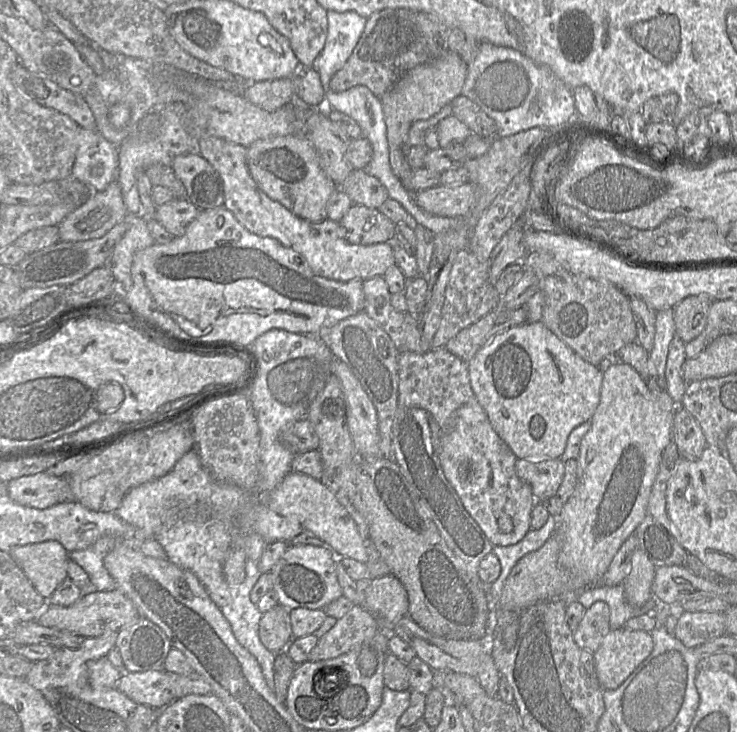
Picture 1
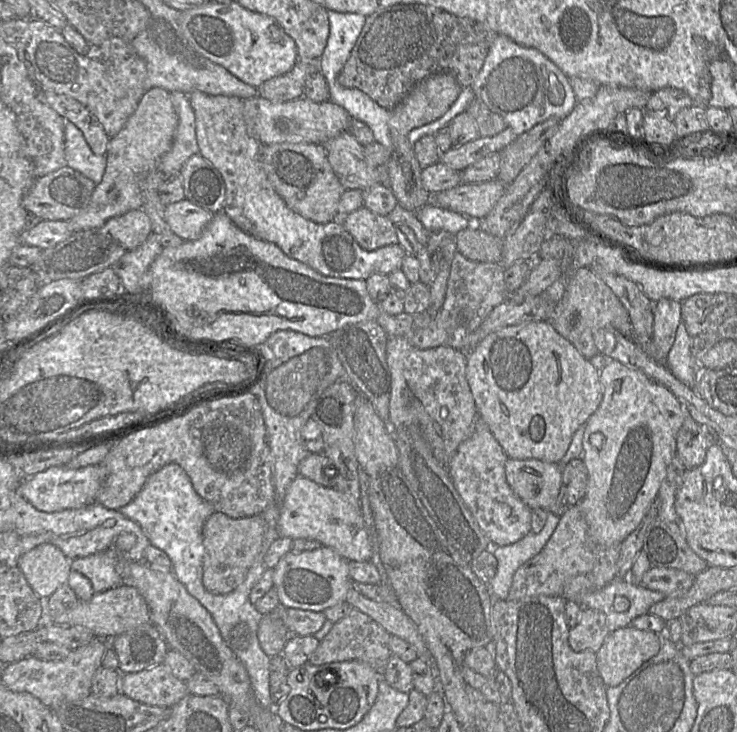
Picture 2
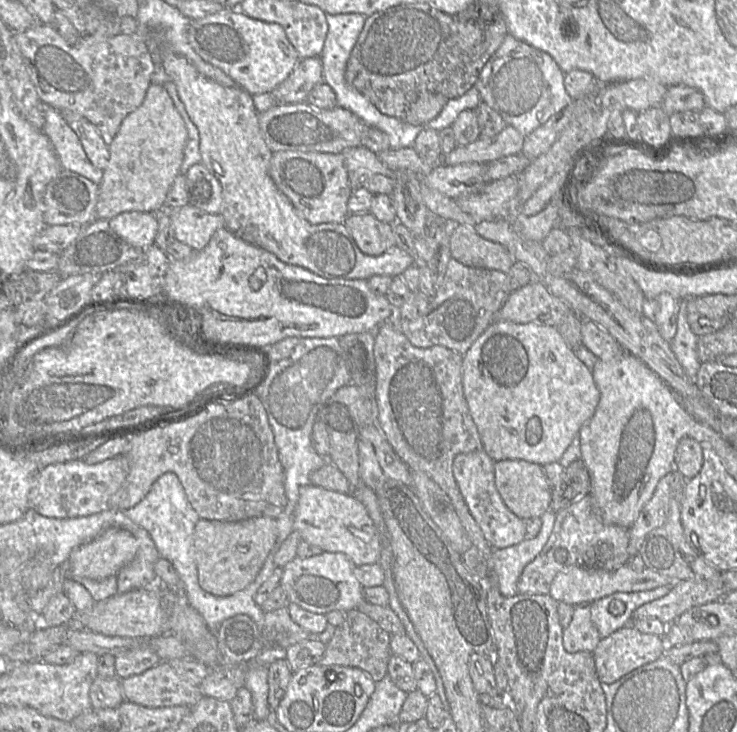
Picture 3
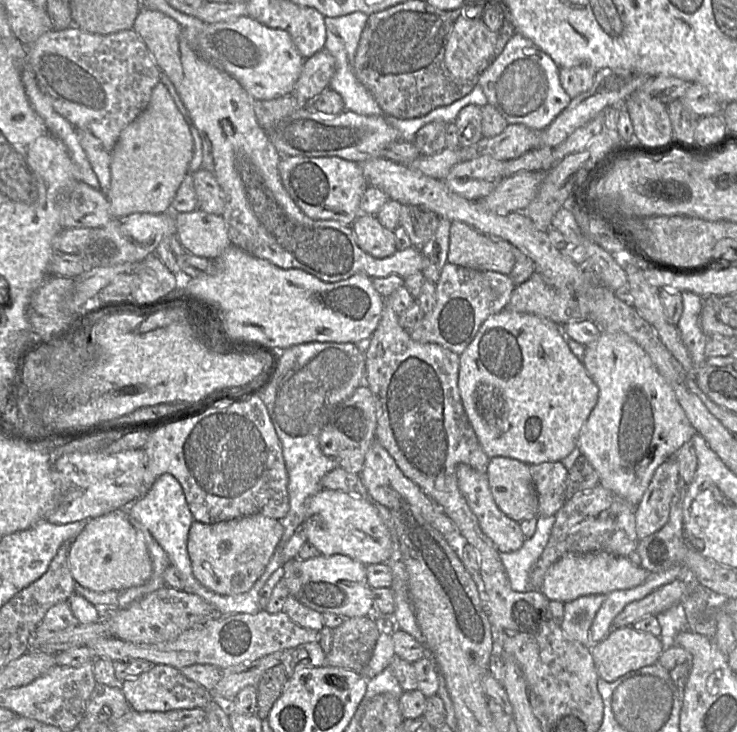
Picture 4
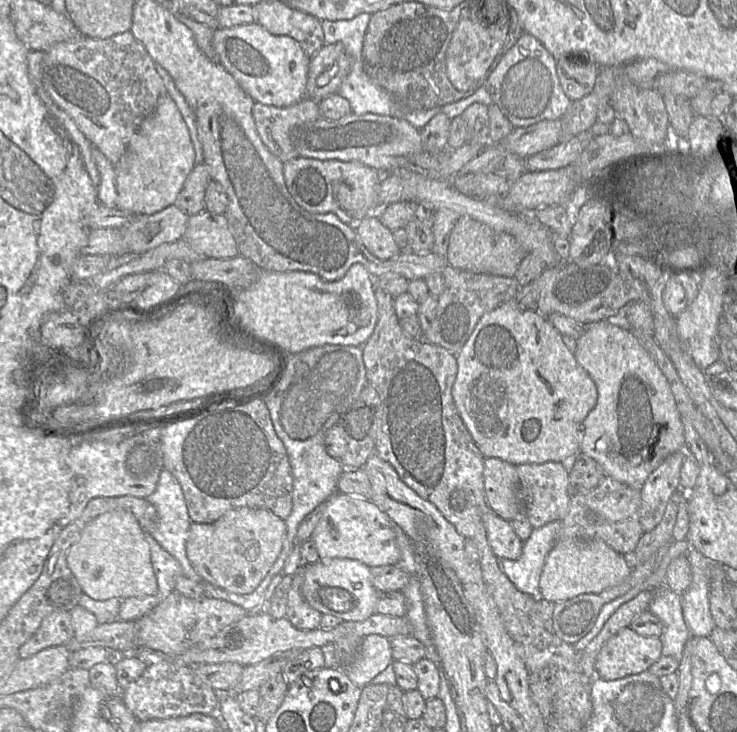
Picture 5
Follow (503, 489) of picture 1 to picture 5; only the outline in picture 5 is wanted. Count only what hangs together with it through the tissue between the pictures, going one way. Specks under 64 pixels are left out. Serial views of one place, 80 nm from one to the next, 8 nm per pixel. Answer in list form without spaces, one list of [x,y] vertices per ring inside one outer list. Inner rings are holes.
[[[485,504],[481,520],[486,530],[489,545],[498,559],[517,560],[522,554],[523,541],[515,533],[511,522],[499,517]]]

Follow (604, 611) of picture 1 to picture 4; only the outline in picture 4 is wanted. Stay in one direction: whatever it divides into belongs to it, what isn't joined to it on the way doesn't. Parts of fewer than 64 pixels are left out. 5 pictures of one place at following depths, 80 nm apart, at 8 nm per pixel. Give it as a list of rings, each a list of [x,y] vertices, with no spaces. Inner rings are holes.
[[[605,594],[587,595],[564,603],[564,616],[559,625],[568,639],[588,648],[595,645],[589,640],[589,631],[606,597]]]

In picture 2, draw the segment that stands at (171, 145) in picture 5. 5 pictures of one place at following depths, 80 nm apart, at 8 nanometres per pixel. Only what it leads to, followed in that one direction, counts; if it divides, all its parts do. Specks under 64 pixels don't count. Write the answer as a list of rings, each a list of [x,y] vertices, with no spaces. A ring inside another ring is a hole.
[[[159,87],[146,91],[122,130],[109,140],[102,181],[96,185],[87,207],[68,221],[73,233],[103,227],[113,217],[142,209],[144,191],[141,178],[154,171],[161,157],[170,149],[177,124],[170,93]]]

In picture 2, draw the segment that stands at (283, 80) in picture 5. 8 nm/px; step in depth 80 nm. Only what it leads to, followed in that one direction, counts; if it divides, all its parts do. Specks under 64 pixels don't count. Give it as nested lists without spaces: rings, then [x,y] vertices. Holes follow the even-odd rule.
[[[237,1],[219,3],[206,2],[203,5],[182,11],[176,34],[199,55],[222,66],[242,82],[258,88],[264,82],[290,71],[298,61],[294,40],[284,31],[281,24],[265,14],[250,11]]]

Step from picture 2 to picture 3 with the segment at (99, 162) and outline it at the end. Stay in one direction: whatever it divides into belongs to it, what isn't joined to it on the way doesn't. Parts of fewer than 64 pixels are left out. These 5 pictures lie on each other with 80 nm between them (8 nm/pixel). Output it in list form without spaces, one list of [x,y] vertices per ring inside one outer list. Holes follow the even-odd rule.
[[[43,103],[43,113],[45,116],[45,125],[43,132],[52,142],[62,168],[86,177],[95,184],[99,185],[103,178],[104,171],[96,168],[88,159],[82,143],[76,132],[68,125],[64,117],[55,108]]]

